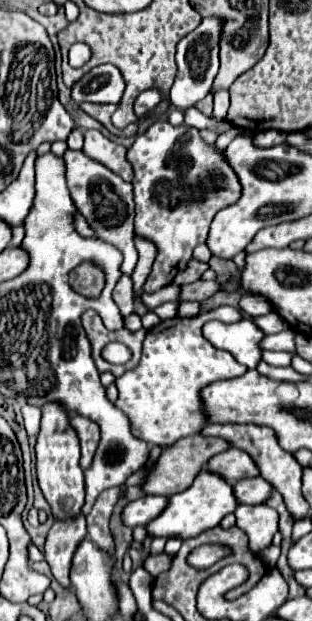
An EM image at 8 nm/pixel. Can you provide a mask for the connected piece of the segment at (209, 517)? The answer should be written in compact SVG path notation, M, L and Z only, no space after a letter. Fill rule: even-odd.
M203 470L197 474L197 478L193 480L193 484L187 490L171 496L167 500L167 506L163 508L163 512L157 518L153 518L145 526L145 530L151 538L159 538L159 536L161 538L181 538L181 540L193 538L193 536L199 536L203 530L217 526L225 514L235 510L235 506L237 506L237 502L233 496L233 486L227 484L221 476Z

